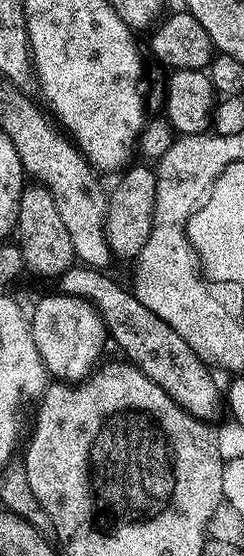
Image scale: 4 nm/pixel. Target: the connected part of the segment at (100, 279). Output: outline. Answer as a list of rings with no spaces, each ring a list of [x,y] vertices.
[[[74,264],[59,278],[58,285],[61,286],[59,289],[63,295],[91,300],[104,320],[105,329],[111,341],[113,338],[117,346],[124,351],[123,359],[134,365],[142,374],[146,374],[146,378],[150,378],[150,382],[157,383],[166,394],[170,394],[170,398],[174,398],[174,402],[178,402],[182,410],[186,410],[194,418],[205,422],[219,421],[221,419],[219,416],[220,404],[222,408],[222,388],[216,385],[216,380],[212,377],[213,369],[205,364],[202,358],[198,358],[194,350],[190,350],[189,344],[176,330],[167,326],[162,318],[151,313],[142,302],[138,301],[134,292],[127,287],[122,288],[108,274],[101,269],[89,268],[88,265]]]

